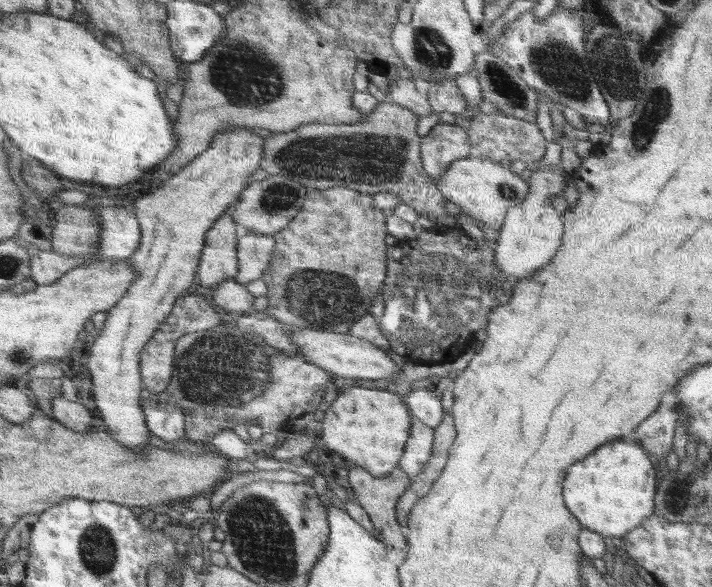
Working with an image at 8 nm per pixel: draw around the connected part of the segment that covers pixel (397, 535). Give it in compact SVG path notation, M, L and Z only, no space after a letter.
M356 466L349 470L348 482L356 495L358 504L368 513L375 534L380 538L381 542L391 548L407 547L407 537L400 530L401 525L396 519L396 503L400 496L411 487L413 480L408 476L408 473L396 467L391 474L378 477L368 473L363 467Z

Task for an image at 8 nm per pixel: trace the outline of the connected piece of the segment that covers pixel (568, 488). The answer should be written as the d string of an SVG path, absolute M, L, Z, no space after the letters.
M631 437L621 438L599 447L588 460L572 464L568 480L564 480L564 500L584 528L620 540L628 531L640 526L655 512L658 491L656 470L642 448Z

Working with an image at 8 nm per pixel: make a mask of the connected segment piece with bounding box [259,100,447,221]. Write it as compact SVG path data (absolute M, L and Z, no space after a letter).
M384 100L378 104L377 108L374 108L370 114L366 115L364 120L358 122L346 123L346 124L324 124L324 123L304 123L294 130L288 132L276 133L270 137L266 137L263 140L263 162L260 163L259 168L262 168L269 176L285 176L299 181L307 190L326 190L334 187L348 187L355 188L358 192L366 192L368 194L376 194L378 192L393 192L399 196L402 204L414 208L414 210L420 215L429 216L434 219L446 220L446 207L444 206L445 198L442 193L437 189L432 182L432 178L427 175L427 172L423 167L422 159L422 138L416 133L416 126L418 126L419 117L413 114L410 109L406 109L403 106L392 103L390 100Z

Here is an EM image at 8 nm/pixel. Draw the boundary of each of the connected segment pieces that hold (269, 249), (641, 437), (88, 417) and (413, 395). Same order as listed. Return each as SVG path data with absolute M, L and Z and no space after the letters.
M246 230L239 240L239 272L235 281L247 284L261 278L269 266L274 252L273 235L265 235Z
M660 404L656 411L639 424L634 435L657 462L666 462L672 451L672 439L678 421L679 414L672 407Z
M64 397L56 398L52 401L53 417L68 428L76 432L85 433L92 429L92 412L84 404L67 400Z
M427 383L415 385L405 396L410 412L425 425L435 429L444 418L445 412L440 404L441 398L433 393L433 387Z

